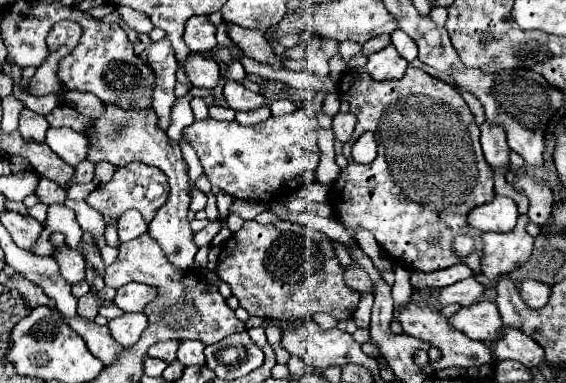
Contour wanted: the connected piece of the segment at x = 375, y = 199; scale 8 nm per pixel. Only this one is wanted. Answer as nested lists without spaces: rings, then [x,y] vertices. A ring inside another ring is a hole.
[[[362,67],[348,69],[338,83],[340,97],[350,103],[350,111],[358,117],[356,129],[350,141],[344,145],[344,155],[348,157],[348,167],[340,171],[334,187],[332,187],[332,209],[338,215],[340,223],[356,235],[356,229],[368,229],[380,249],[398,261],[408,271],[440,271],[452,267],[456,263],[466,263],[474,275],[482,273],[482,231],[468,225],[468,213],[494,199],[494,173],[486,163],[480,149],[480,129],[474,123],[474,115],[468,109],[466,101],[458,93],[454,85],[448,85],[420,69],[408,67],[404,77],[398,81],[372,81],[368,75],[360,75]],[[364,131],[372,131],[378,143],[378,157],[370,165],[356,163],[348,153],[352,145]],[[458,233],[470,233],[476,241],[474,251],[458,259],[452,249],[452,239]]]

